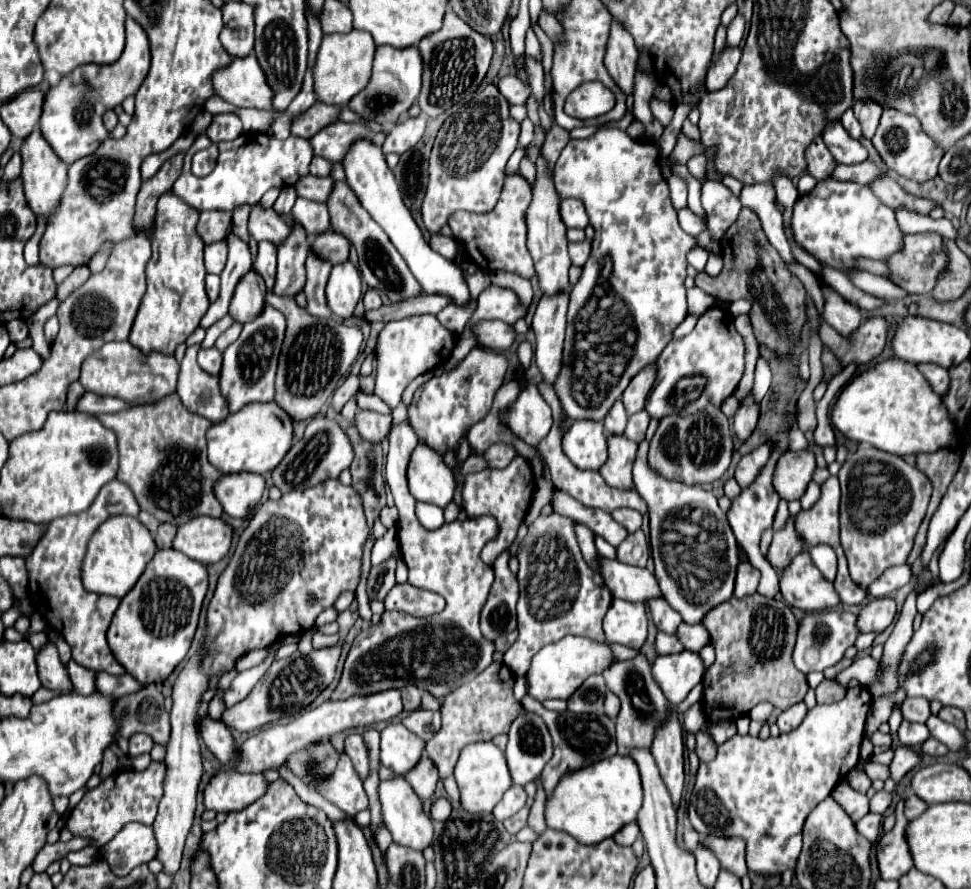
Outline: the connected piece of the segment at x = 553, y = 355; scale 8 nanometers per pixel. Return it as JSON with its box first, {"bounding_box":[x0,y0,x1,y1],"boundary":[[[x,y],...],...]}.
{"bounding_box":[533,292,569,384],"boundary":[[[557,292],[553,296],[541,296],[533,314],[535,332],[535,362],[543,374],[543,380],[553,384],[561,368],[561,352],[565,338],[569,292]]]}

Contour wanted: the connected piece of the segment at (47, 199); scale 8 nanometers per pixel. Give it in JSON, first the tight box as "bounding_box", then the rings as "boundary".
{"bounding_box":[19,130,67,216],"boundary":[[[33,130],[33,134],[29,134],[29,138],[23,140],[19,154],[23,158],[23,172],[21,172],[21,180],[23,180],[23,190],[25,190],[25,198],[29,208],[35,212],[35,216],[51,216],[53,208],[59,204],[65,184],[67,184],[67,164],[61,162],[61,158],[57,158],[57,154],[53,152],[53,148],[45,142],[41,130]]]}

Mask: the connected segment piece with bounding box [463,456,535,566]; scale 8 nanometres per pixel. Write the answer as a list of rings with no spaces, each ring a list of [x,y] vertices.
[[[517,456],[507,468],[503,470],[483,470],[483,472],[471,472],[465,476],[465,486],[463,486],[463,510],[467,512],[469,518],[473,516],[483,516],[489,514],[499,522],[499,536],[495,540],[491,540],[485,550],[481,550],[481,560],[489,566],[493,566],[495,558],[511,546],[511,542],[517,536],[517,528],[523,522],[529,504],[531,504],[531,496],[533,496],[533,488],[535,488],[535,478],[533,478],[533,470],[531,464],[521,456]]]

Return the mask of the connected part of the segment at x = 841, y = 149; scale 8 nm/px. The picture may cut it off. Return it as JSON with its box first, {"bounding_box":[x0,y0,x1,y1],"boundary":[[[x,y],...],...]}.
{"bounding_box":[823,122,869,166],"boundary":[[[839,122],[825,126],[823,140],[839,164],[847,164],[847,166],[859,164],[859,162],[865,162],[869,156],[865,146],[859,140],[851,138]]]}

